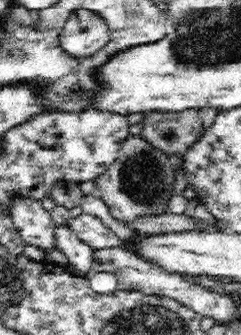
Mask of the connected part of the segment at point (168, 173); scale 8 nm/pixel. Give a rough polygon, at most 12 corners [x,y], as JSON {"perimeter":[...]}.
{"perimeter":[[128,136],[93,182],[130,223],[165,213],[172,158]]}

